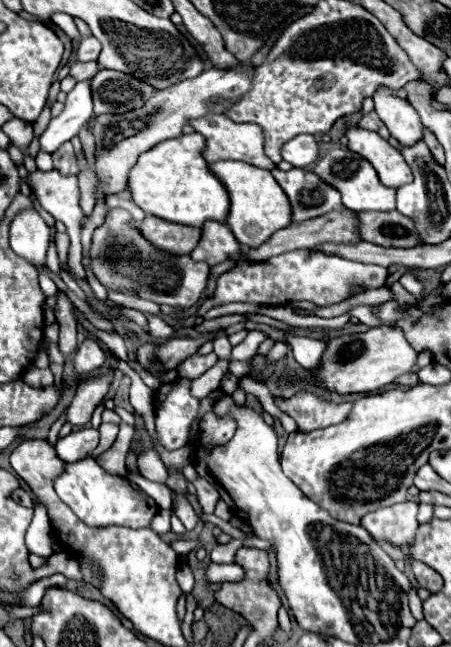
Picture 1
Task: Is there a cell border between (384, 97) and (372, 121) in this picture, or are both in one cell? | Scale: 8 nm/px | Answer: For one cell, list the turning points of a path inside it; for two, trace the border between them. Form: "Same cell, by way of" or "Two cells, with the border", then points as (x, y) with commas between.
Two cells, with the border (375, 110), (376, 113), (378, 113), (378, 115), (380, 116), (380, 119), (386, 124), (386, 127), (388, 127), (388, 129), (390, 130), (391, 135)

